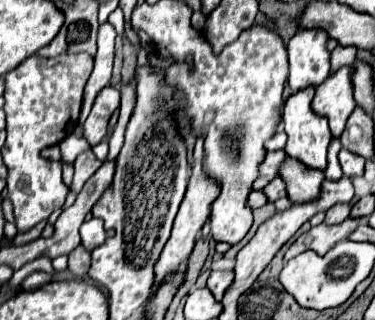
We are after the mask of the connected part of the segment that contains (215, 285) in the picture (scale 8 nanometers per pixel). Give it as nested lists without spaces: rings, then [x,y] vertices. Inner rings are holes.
[[[211,271],[209,275],[209,291],[217,301],[221,301],[225,289],[233,283],[233,271]]]

